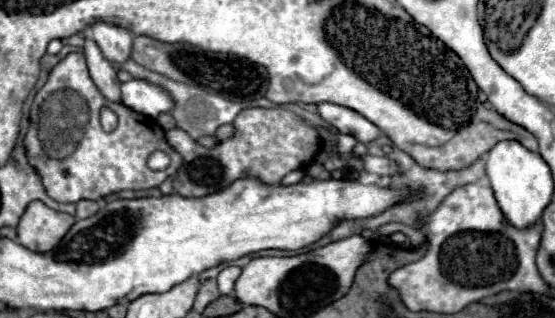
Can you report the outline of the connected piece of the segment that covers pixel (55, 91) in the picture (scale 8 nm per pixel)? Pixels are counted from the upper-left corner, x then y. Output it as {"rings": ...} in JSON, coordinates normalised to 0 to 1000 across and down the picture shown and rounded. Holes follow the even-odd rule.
{"rings":[[[142,164],[117,176],[92,220],[85,264],[67,289],[56,340],[56,403],[45,428],[45,459],[56,516],[74,547],[85,610],[103,635],[142,635],[150,623],[178,629],[214,597],[268,597],[286,585],[301,553],[315,547],[319,528],[330,516],[323,478],[315,478],[301,453],[297,415],[283,390],[283,377],[258,365],[222,327],[204,327],[175,283],[160,239],[153,176]],[[153,321],[160,333],[157,403]],[[186,333],[193,333],[214,365],[214,396],[204,415],[186,415],[178,390],[178,352]],[[279,472],[294,472],[308,497],[305,528],[294,541],[276,541],[265,522],[265,497]]]}

